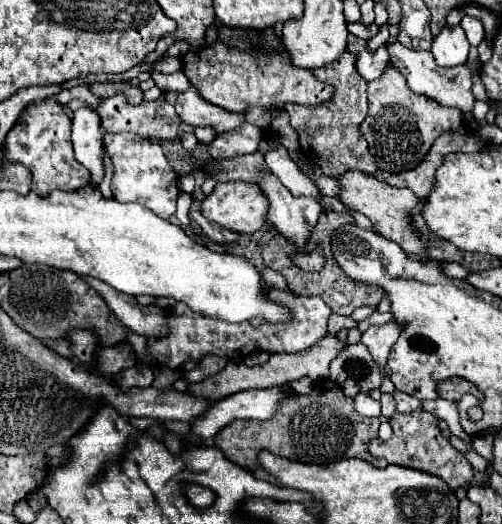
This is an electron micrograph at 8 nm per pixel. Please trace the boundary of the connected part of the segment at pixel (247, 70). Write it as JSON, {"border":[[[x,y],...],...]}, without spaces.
{"border":[[[219,25],[219,37],[201,53],[185,53],[183,71],[197,85],[201,97],[227,111],[243,113],[249,105],[283,107],[285,103],[317,105],[333,95],[333,87],[321,83],[311,71],[291,67],[281,39],[271,31],[239,31]]]}

